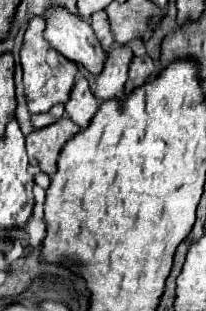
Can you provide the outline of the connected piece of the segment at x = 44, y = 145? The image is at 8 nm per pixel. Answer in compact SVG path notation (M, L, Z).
M63 117L49 127L33 131L31 135L27 135L29 163L39 167L47 175L53 175L57 171L57 157L63 145L79 131L81 129L69 117Z

